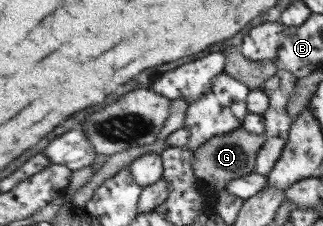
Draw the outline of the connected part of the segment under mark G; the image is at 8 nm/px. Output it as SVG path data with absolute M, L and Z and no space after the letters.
M245 128L235 129L223 135L215 135L202 148L194 152L193 164L196 166L197 178L209 185L214 192L225 190L229 181L253 173L253 169L256 169L259 151L265 141L264 136L253 135Z

